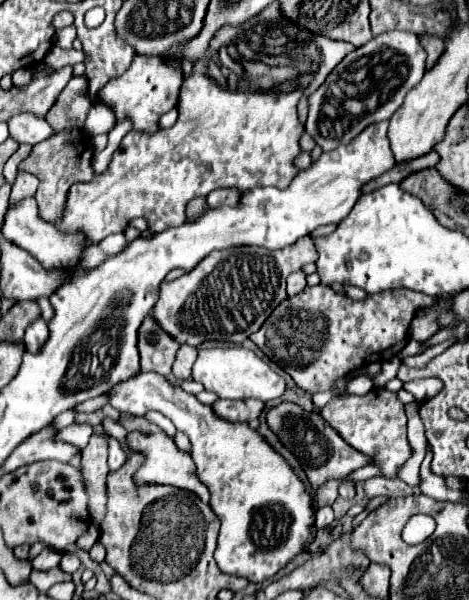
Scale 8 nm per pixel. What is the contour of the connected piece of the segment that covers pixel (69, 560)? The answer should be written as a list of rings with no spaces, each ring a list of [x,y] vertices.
[[[62,554],[62,562],[60,562],[60,568],[64,570],[64,572],[76,572],[78,568],[80,568],[80,560],[78,560],[78,556],[74,556],[74,554]]]

